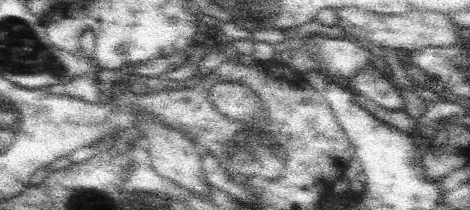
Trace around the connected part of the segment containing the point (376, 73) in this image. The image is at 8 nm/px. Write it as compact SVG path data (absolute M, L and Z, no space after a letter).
M366 65L360 69L356 77L352 77L350 84L357 93L365 95L388 111L403 110L404 101L400 89L392 83L392 78L384 77L382 71L374 65Z

